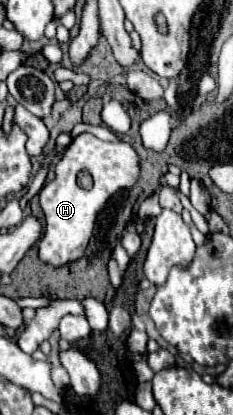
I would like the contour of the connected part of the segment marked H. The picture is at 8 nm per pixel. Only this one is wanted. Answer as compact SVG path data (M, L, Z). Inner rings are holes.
M81 133L69 145L65 157L55 165L57 177L47 183L39 197L45 213L45 233L39 241L39 259L55 267L77 261L91 239L99 211L107 205L113 193L135 185L139 175L137 153L129 143L123 141L101 141L91 133ZM87 171L93 179L91 189L83 189L77 183L77 175Z

